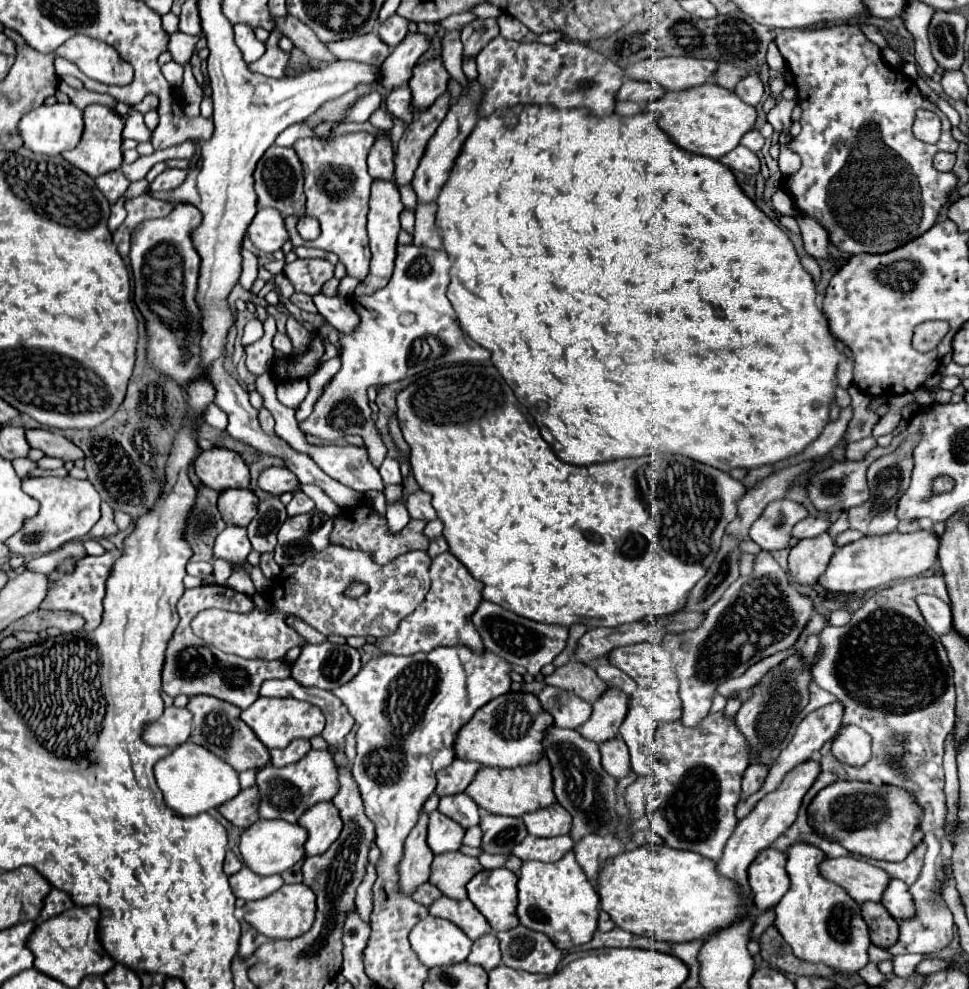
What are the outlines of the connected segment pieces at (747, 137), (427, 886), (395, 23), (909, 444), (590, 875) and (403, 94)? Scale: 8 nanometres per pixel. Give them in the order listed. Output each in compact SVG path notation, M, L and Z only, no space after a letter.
M751 129L751 131L747 131L747 133L743 135L741 143L743 143L747 149L751 149L753 153L759 153L761 147L763 147L763 143L765 143L765 139L763 139L763 135L761 135L757 129Z
M425 881L423 885L419 885L415 891L413 891L413 895L411 895L415 901L419 901L421 905L425 905L425 907L429 907L435 899L439 899L441 897L441 891L433 885L433 883L429 883L429 881Z
M391 15L381 27L379 27L379 31L377 31L377 35L389 45L389 47L397 47L405 37L407 37L407 33L409 33L409 23L411 21L407 21L405 17L401 17L401 15Z
M919 435L907 437L899 445L899 449L895 449L893 453L877 459L869 467L867 479L869 479L869 487L871 487L871 495L873 497L867 503L849 509L849 525L851 525L851 529L857 529L857 531L861 531L865 535L885 535L885 533L895 531L895 527L899 523L897 517L895 517L895 507L897 507L899 497L909 487L911 471L913 471L913 447L917 445L917 441L919 441Z
M587 835L583 837L583 841L575 845L577 863L583 867L587 879L593 885L599 883L599 875L605 869L607 861L611 857L617 857L623 851L625 851L625 841L617 839L615 835L607 835L607 837Z
M409 85L391 91L389 97L387 97L387 101L385 101L385 105L387 105L387 109L389 109L391 115L395 115L397 119L405 121L407 125L415 117L415 109L413 109L413 103L411 103L411 89L409 89Z

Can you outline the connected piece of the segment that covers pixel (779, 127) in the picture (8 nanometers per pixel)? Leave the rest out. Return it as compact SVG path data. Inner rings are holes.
M779 99L777 105L767 113L767 121L773 125L775 133L789 133L791 129L791 113L793 107L797 105L797 101L787 101L787 99Z

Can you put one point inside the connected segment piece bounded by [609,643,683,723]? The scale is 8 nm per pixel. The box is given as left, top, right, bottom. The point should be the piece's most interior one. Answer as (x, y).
(651, 666)

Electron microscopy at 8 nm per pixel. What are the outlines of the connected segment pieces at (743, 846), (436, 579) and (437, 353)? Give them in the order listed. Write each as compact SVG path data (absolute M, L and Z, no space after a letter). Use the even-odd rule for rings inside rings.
M809 759L809 761L803 761L801 765L793 767L785 775L783 783L775 791L767 793L755 805L755 809L737 823L735 833L729 837L729 841L725 845L725 851L723 851L723 857L717 863L717 869L719 869L721 875L727 875L729 879L735 879L745 893L751 893L749 883L747 883L747 867L753 863L753 859L759 855L759 851L767 849L791 823L795 823L797 811L801 807L801 799L809 791L809 787L813 785L813 781L817 779L819 769L821 769L821 765L819 765L817 759Z
M449 551L433 559L429 573L431 573L431 589L425 601L419 605L419 609L415 609L415 613L411 613L411 617L405 617L399 623L399 629L391 637L377 641L381 651L393 655L413 655L417 651L431 651L441 645L457 645L457 643L463 643L477 651L483 649L481 637L471 621L473 613L479 609L479 603L483 601L481 597L483 585L479 585L479 581L471 577L465 565Z
M413 243L397 245L395 271L387 287L371 297L353 297L355 311L361 317L359 329L351 335L339 335L343 349L341 369L327 383L313 413L299 423L303 433L327 441L345 435L359 435L365 441L371 463L379 469L387 455L387 445L371 419L371 411L365 411L367 387L395 383L443 365L489 361L491 353L463 333L445 295L451 261L443 251L445 249L417 247Z

